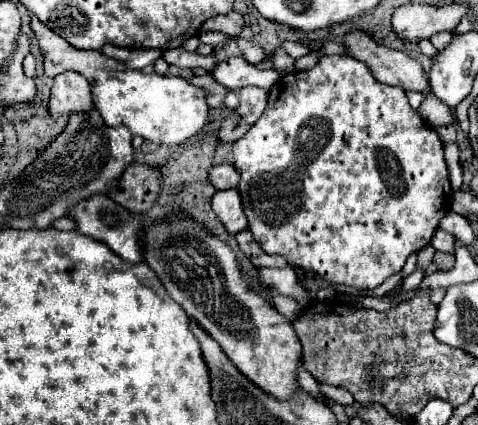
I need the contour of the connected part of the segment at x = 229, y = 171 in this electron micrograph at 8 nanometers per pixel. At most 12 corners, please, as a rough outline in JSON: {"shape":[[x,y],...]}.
{"shape":[[230,164],[210,170],[216,190],[236,188],[240,172]]}

